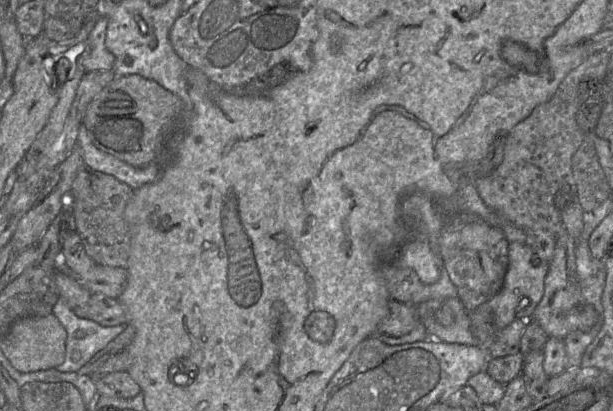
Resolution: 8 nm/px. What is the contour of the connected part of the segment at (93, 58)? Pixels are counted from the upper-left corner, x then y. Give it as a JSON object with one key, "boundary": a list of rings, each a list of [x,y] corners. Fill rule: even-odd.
{"boundary":[[[99,16],[89,35],[91,52],[83,62],[85,73],[97,70],[112,70],[116,57],[106,48],[108,17]]]}

